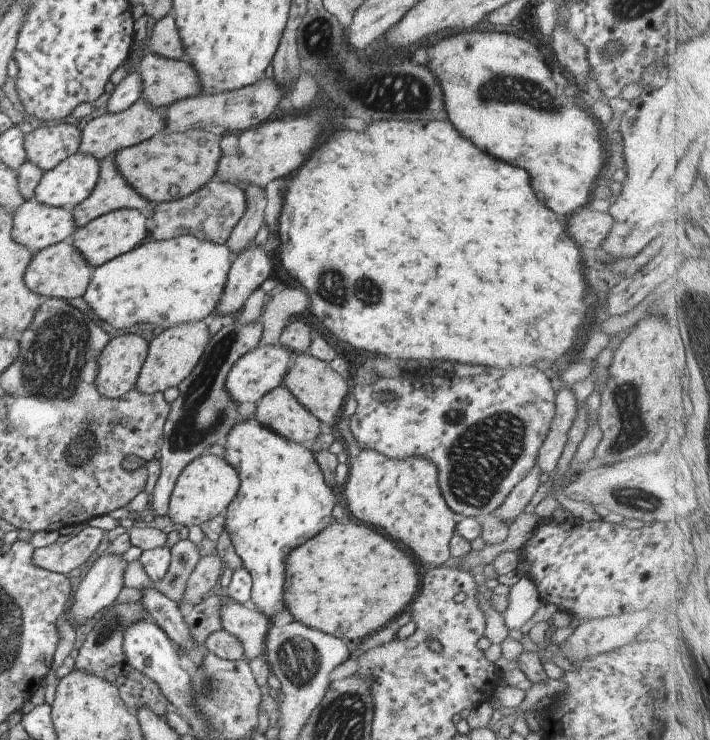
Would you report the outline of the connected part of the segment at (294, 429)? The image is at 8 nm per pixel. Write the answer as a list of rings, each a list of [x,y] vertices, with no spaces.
[[[280,385],[256,402],[254,416],[260,424],[296,444],[310,444],[325,431],[324,425]]]

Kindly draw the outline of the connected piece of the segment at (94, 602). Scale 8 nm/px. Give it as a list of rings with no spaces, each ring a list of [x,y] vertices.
[[[103,553],[79,583],[67,617],[76,629],[118,598],[127,566],[122,555]]]

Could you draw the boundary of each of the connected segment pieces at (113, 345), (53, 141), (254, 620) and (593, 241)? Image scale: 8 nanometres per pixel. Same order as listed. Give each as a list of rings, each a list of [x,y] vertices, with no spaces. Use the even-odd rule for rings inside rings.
[[[133,333],[110,339],[98,356],[96,388],[104,398],[120,398],[136,387],[149,343]]]
[[[57,122],[36,128],[24,136],[26,160],[42,172],[58,166],[62,160],[77,152],[81,130],[74,124]]]
[[[231,599],[226,604],[220,604],[220,624],[222,629],[242,642],[246,660],[254,660],[265,654],[268,619],[264,614]]]
[[[585,205],[568,222],[568,234],[580,244],[580,250],[596,250],[598,246],[604,244],[608,233],[612,230],[614,220],[607,212],[592,210],[589,205]]]

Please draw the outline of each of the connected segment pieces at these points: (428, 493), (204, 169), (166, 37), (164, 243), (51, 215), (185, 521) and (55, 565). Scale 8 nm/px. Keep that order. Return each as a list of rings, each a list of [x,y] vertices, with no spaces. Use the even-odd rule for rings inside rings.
[[[361,450],[358,457],[351,459],[349,463],[349,473],[346,477],[345,496],[350,514],[366,524],[380,526],[387,532],[393,540],[398,540],[410,548],[410,554],[419,566],[438,568],[450,558],[450,540],[456,534],[456,525],[459,519],[455,513],[444,502],[440,486],[438,486],[438,468],[434,462],[424,458],[404,458],[404,460],[394,460],[388,458],[376,450]]]
[[[194,130],[180,134],[158,133],[146,140],[116,153],[116,166],[124,180],[152,204],[186,198],[200,190],[218,170],[223,156],[220,150],[221,132]]]
[[[169,13],[164,18],[160,18],[150,34],[150,38],[147,39],[147,51],[169,59],[186,60],[188,58],[172,14]]]
[[[179,236],[156,242],[147,238],[140,246],[94,268],[84,292],[84,300],[102,321],[114,329],[132,328],[141,323],[174,328],[187,322],[208,321],[224,294],[234,254],[228,244],[214,244],[196,236]]]
[[[33,198],[12,211],[12,222],[10,236],[33,252],[72,237],[78,228],[73,211],[46,206]]]
[[[203,453],[189,462],[177,478],[170,496],[167,517],[181,526],[201,526],[218,516],[224,508],[228,508],[238,488],[240,475],[232,465],[228,464],[224,457]]]
[[[84,526],[77,535],[66,542],[55,541],[44,547],[34,548],[32,562],[48,572],[68,574],[88,560],[90,554],[100,546],[102,538],[102,529]]]

